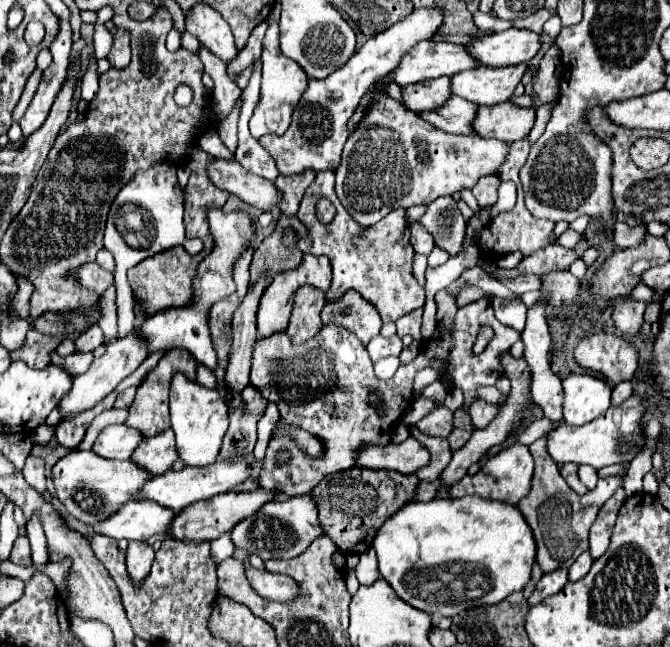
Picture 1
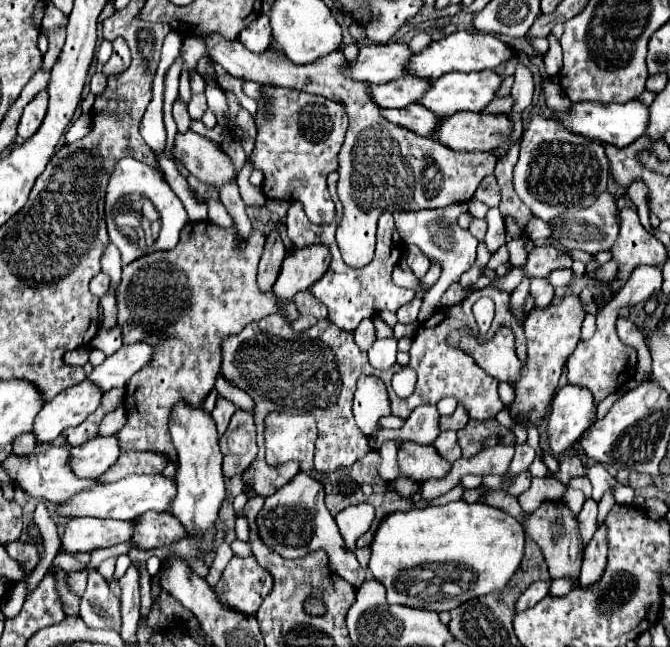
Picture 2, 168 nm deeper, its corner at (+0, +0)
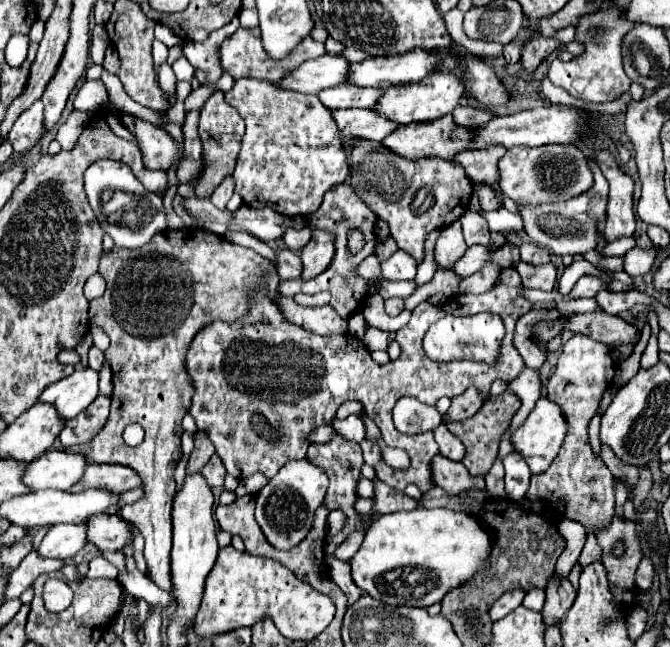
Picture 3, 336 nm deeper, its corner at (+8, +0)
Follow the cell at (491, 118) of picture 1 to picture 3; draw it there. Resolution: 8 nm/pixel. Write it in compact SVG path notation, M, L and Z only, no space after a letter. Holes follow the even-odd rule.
M452 114L444 118L436 118L436 122L414 122L412 126L400 126L396 132L386 136L382 144L392 152L404 158L422 158L422 156L438 156L438 158L454 158L458 152L468 150L468 126L460 126L454 122Z

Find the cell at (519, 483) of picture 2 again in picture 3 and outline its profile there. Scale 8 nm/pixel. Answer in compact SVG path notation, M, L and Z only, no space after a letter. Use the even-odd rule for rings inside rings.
M574 334L564 346L556 364L556 372L548 380L548 398L562 406L568 422L568 434L560 448L560 454L544 474L534 474L530 478L526 498L532 502L554 504L564 498L562 516L578 520L588 532L608 526L614 514L614 476L606 464L596 458L588 444L588 422L594 416L604 390L612 384L616 374L616 364L612 358L612 346L596 342L586 334Z

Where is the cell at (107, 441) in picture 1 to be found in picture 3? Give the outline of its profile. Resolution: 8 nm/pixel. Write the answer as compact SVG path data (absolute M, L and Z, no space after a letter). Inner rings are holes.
M48 450L24 474L24 484L32 490L68 490L74 486L88 468L84 454L66 452L66 450Z

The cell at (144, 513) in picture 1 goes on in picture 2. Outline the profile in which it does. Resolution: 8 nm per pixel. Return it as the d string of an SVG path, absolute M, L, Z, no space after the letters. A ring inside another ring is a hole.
M72 518L60 538L60 548L70 554L92 552L132 538L134 522L112 522L96 518Z

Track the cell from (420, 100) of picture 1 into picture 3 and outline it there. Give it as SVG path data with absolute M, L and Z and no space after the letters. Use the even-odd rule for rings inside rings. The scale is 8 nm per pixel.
M342 84L342 86L322 90L318 94L318 98L330 110L336 110L336 108L372 108L372 106L376 106L376 98L380 98L380 94L384 94L384 90Z

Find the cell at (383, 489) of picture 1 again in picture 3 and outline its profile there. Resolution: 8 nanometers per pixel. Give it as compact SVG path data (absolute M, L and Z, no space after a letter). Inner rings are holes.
M336 436L334 440L326 442L326 444L310 444L308 448L308 454L306 454L308 462L320 466L326 474L328 474L328 480L330 480L330 486L328 486L328 492L326 492L326 498L324 498L324 506L328 506L328 510L334 510L334 508L340 508L346 518L348 518L348 524L352 524L352 532L356 530L364 530L366 526L370 526L380 514L372 514L368 522L362 520L362 516L354 510L354 502L358 500L358 494L356 494L356 486L358 486L358 480L362 476L362 464L364 464L364 458L362 458L362 450L360 450L360 444L356 442L350 442L342 436Z

